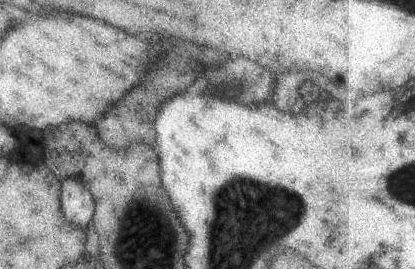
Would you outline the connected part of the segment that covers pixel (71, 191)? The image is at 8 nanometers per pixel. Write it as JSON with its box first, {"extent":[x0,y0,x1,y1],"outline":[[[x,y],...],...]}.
{"extent":[59,177,92,228],"outline":[[[66,177],[60,185],[59,203],[64,219],[76,227],[85,228],[92,219],[92,195],[78,179],[72,177]]]}

